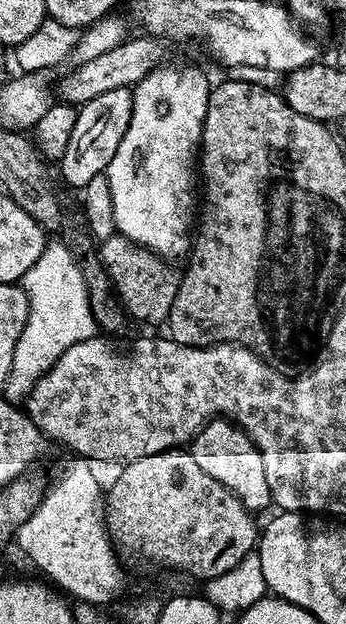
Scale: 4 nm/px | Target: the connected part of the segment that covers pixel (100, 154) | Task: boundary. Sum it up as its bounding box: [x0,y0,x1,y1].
[60,88,134,187]

